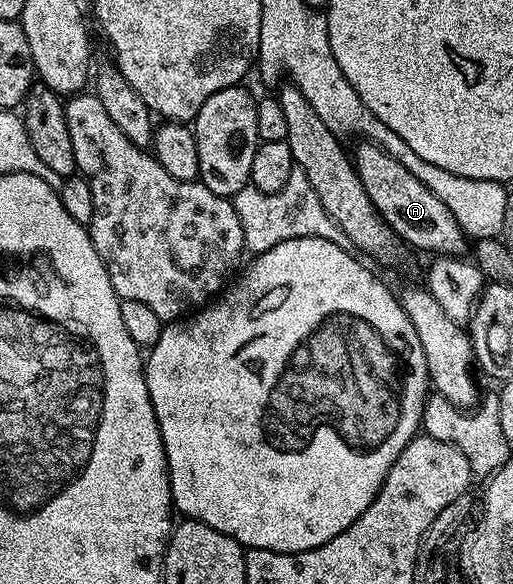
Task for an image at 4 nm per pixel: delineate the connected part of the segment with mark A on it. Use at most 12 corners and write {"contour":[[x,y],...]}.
{"contour":[[360,140],[361,187],[412,250],[462,254],[453,211],[380,145]]}

